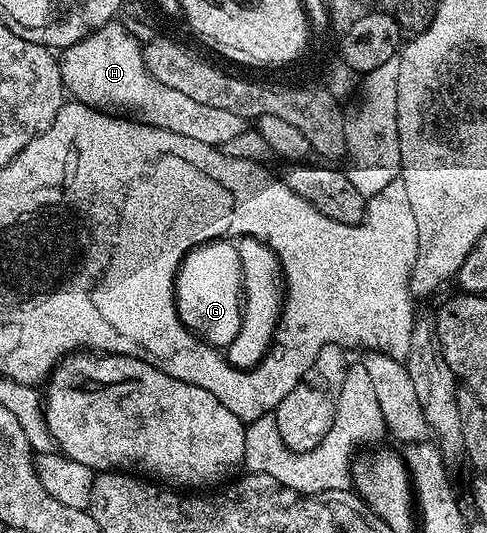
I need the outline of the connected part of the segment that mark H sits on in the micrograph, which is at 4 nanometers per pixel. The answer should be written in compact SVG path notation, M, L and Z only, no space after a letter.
M119 21L106 23L92 35L87 35L81 41L62 48L58 56L59 72L66 94L72 100L84 103L87 107L96 109L115 109L124 107L127 111L136 111L138 118L153 127L169 129L169 133L181 133L181 137L193 137L193 141L201 141L210 147L226 148L226 143L235 143L243 135L243 130L249 127L248 120L237 117L237 113L228 113L226 109L213 109L213 105L201 105L201 101L193 101L186 93L178 89L169 89L169 85L161 85L157 77L149 73L143 60L143 49L140 40L133 38L130 26Z

